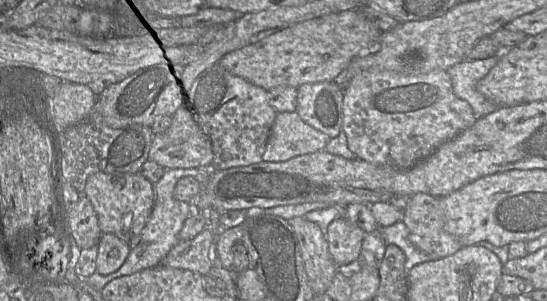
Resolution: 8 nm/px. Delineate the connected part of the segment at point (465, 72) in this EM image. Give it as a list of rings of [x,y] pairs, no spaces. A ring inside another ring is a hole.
[[[499,50],[498,54],[482,60],[466,59],[448,70],[455,95],[471,105],[477,119],[499,107],[481,94],[476,86],[498,63],[504,52],[505,50]]]

